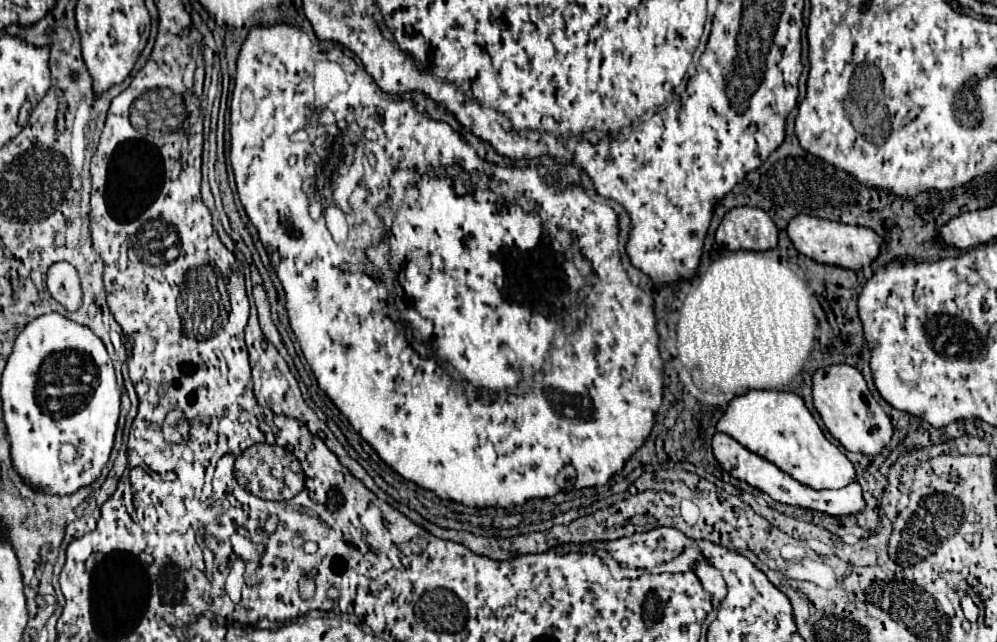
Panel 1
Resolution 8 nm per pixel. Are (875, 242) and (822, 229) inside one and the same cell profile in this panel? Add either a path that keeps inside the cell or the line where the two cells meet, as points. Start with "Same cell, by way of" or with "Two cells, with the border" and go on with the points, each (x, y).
Same cell, by way of (848, 238)

